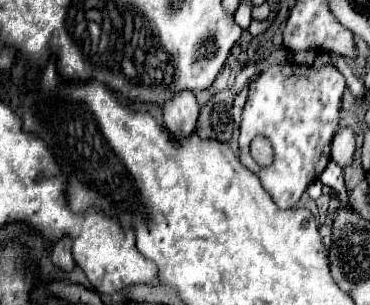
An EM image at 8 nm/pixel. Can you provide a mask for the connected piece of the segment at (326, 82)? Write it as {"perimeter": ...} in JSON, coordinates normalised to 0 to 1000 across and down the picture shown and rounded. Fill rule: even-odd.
{"perimeter":[[[741,210],[719,236],[708,236],[686,269],[676,269],[676,302],[670,302],[670,328],[665,328],[654,400],[649,400],[649,531],[703,577],[714,616],[735,636],[741,662],[757,682],[800,675],[800,662],[832,616],[832,603],[859,590],[859,577],[892,531],[892,466],[914,426],[919,321],[930,295],[935,295],[935,262],[897,216],[881,216],[881,223],[849,223],[849,216],[805,223],[800,216],[789,236],[789,210]],[[697,439],[714,439],[730,452],[741,505],[746,505],[741,538],[724,551],[703,551],[676,518],[676,459]]]}

